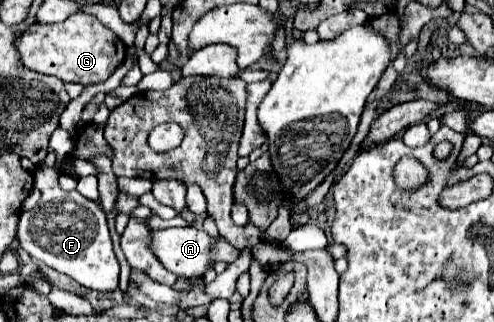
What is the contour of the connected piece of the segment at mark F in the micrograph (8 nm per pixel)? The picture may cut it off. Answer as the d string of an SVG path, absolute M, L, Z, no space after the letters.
M35 167L33 179L41 183L37 185L41 191L41 199L35 209L25 211L19 217L17 239L21 249L25 249L33 259L49 265L51 269L69 275L87 289L99 293L115 291L119 285L119 265L113 253L113 243L103 209L77 191L63 191L57 183L59 171L55 171L53 167L41 171L37 171Z

